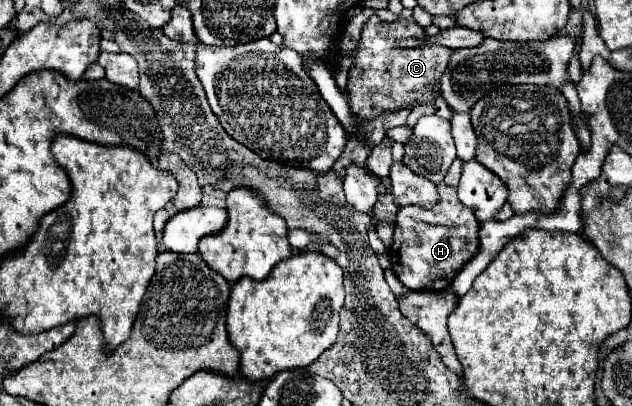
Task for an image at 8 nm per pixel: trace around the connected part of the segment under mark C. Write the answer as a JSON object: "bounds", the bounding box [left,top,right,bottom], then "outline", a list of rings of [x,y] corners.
{"bounds":[347,16,451,118],"outline":[[[377,16],[367,20],[347,82],[353,114],[361,118],[373,118],[385,110],[393,110],[393,106],[401,106],[401,102],[419,104],[433,98],[431,84],[445,72],[451,50],[441,44],[419,44],[415,48],[397,46],[399,40],[415,38],[421,42],[425,36],[425,28],[419,26],[413,18],[409,18],[409,22],[381,22]]]}

